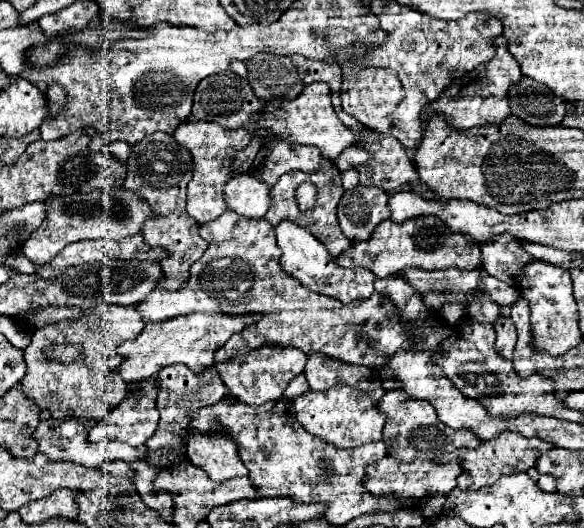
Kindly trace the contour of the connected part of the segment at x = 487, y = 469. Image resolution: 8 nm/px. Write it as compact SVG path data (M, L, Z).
M503 431L501 435L485 441L477 449L459 451L459 461L461 461L463 473L457 479L457 487L459 489L481 489L485 485L493 485L495 479L499 479L499 475L527 471L529 467L533 467L537 463L539 455L543 455L543 451L549 451L553 447L555 447L553 443L547 443L543 439L535 439L535 437L529 439L529 437L513 433L513 431Z

